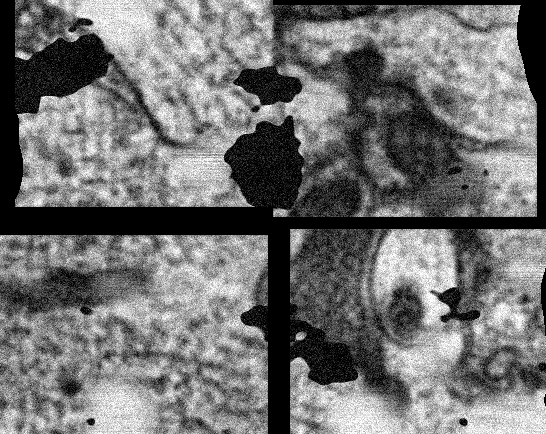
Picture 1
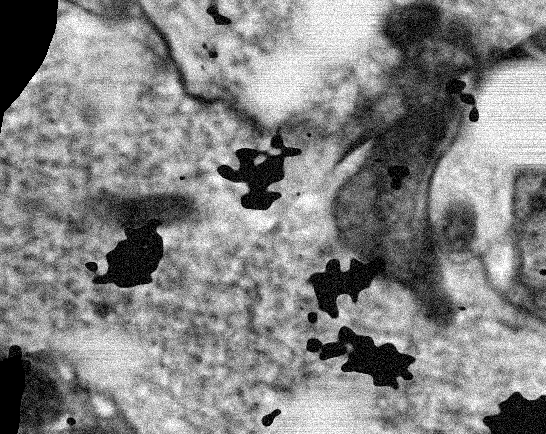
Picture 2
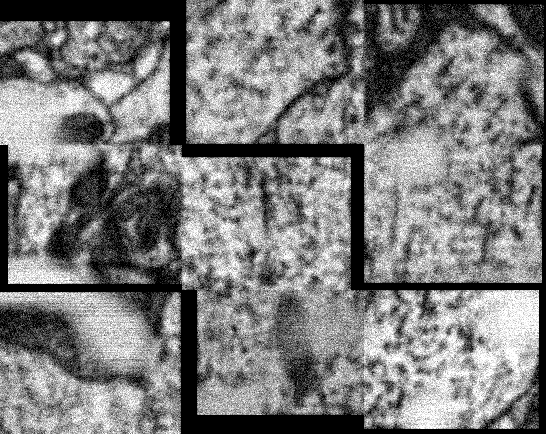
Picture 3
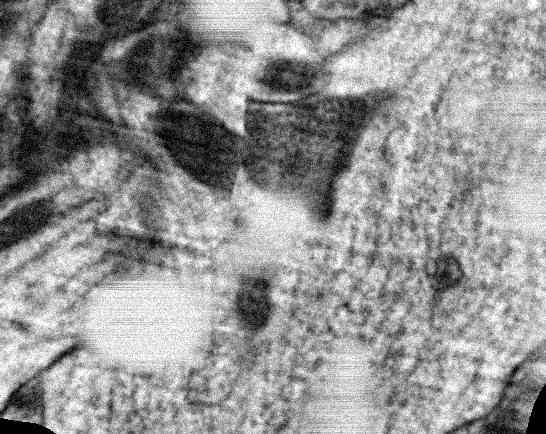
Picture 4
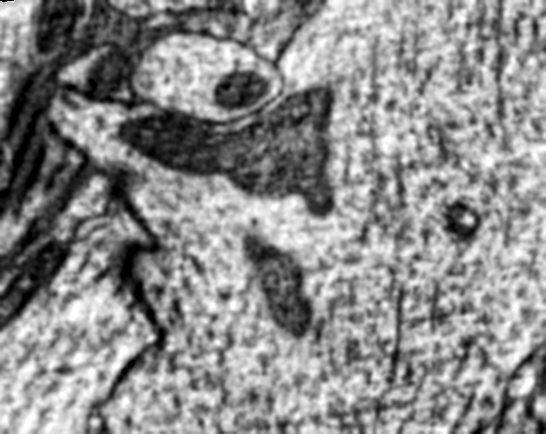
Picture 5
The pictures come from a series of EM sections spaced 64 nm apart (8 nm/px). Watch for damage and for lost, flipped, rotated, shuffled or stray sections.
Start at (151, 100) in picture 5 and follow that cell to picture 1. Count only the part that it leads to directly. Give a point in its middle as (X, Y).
(415, 287)

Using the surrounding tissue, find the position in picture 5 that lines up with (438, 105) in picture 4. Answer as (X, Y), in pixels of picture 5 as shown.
(399, 65)

